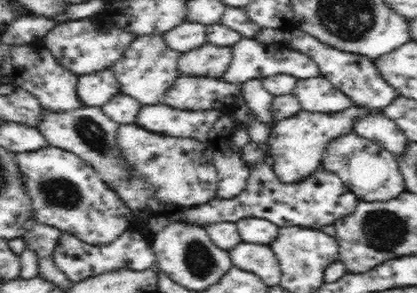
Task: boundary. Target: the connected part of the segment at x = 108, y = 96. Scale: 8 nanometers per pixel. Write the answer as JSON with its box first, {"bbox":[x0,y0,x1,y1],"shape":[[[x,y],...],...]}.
{"bbox":[79,68,122,108],"shape":[[[111,68],[79,76],[79,98],[87,107],[103,108],[113,97],[122,94],[119,81]]]}

